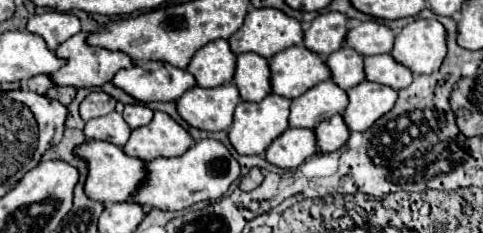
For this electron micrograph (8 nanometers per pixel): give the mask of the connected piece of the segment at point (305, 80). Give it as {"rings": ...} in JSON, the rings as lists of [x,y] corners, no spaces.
{"rings":[[[303,45],[281,51],[269,61],[269,65],[273,93],[287,99],[295,99],[307,89],[315,87],[315,83],[331,79],[325,59]]]}

